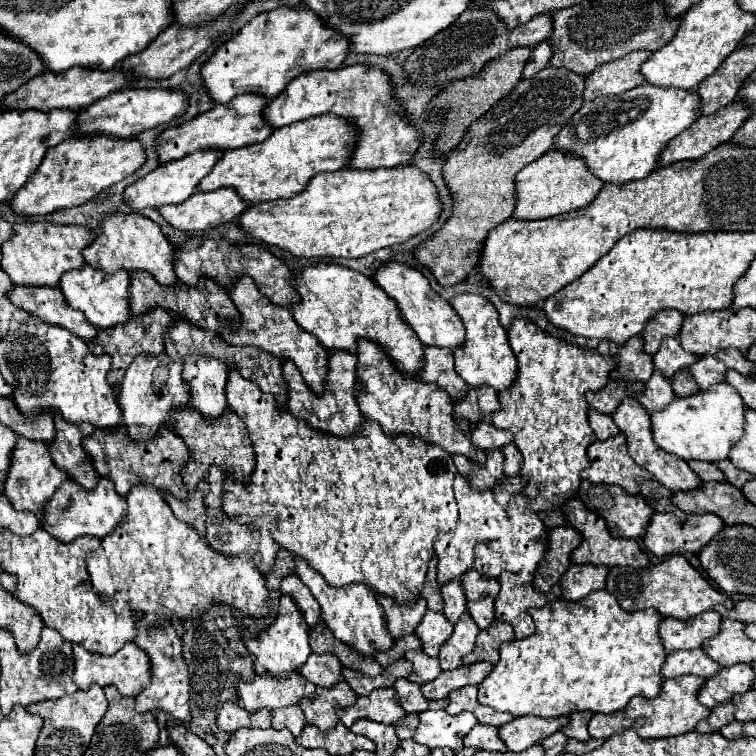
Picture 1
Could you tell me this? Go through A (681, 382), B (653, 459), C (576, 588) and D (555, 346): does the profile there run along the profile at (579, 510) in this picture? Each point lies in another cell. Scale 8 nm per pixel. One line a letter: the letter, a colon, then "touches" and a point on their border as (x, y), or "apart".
A: apart
B: apart
C: touches (590, 564)
D: touches (568, 500)

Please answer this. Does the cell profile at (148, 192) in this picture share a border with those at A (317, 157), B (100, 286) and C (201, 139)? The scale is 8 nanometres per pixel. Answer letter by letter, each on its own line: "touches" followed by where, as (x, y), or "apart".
A: touches (210, 170)
B: apart
C: touches (191, 153)

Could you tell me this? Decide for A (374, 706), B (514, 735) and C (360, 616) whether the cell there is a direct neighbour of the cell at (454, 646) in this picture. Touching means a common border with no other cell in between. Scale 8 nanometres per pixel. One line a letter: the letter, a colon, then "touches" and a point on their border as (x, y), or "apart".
A: apart
B: apart
C: apart

